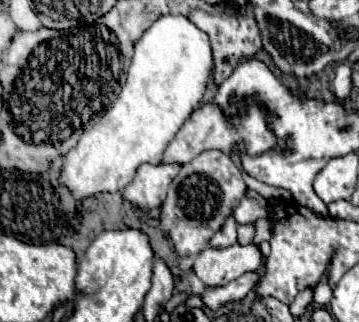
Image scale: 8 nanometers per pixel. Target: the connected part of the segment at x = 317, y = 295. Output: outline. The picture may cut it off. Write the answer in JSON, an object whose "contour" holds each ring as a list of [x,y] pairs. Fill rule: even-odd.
{"contour":[[[326,268],[324,276],[322,276],[322,280],[320,280],[320,284],[316,286],[316,292],[314,292],[314,304],[326,306],[330,302],[330,298],[332,298],[332,288],[328,284],[328,268]]]}

